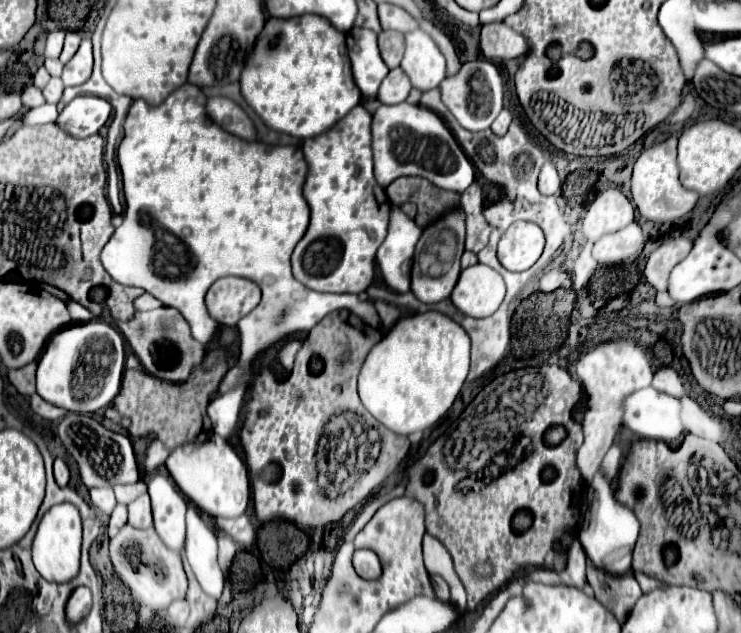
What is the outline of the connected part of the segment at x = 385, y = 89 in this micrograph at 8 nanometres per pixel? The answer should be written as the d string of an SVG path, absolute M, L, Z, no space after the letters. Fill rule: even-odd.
M394 68L382 80L380 92L376 94L376 98L380 98L382 104L400 104L400 102L406 100L410 90L412 90L412 84L410 84L408 76L404 74L404 70L402 68Z

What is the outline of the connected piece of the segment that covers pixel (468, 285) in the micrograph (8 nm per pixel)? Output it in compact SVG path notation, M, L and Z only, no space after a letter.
M474 264L470 268L464 268L460 272L460 278L458 278L458 284L454 286L452 290L452 304L464 312L466 316L472 316L472 318L486 318L490 314L494 314L498 310L498 306L502 304L504 300L504 294L506 294L506 286L504 286L504 280L502 276L490 268L490 266L484 266L484 264Z

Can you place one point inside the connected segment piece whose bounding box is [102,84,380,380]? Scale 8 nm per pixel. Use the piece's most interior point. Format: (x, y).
(201, 203)

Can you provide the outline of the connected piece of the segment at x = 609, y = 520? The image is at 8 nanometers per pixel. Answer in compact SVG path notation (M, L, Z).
M598 472L598 476L592 480L588 488L588 510L578 534L578 540L582 548L586 550L587 558L592 560L594 566L602 568L604 572L612 574L626 574L630 570L632 562L632 550L638 538L638 520L634 512L614 498L614 490L610 480Z

